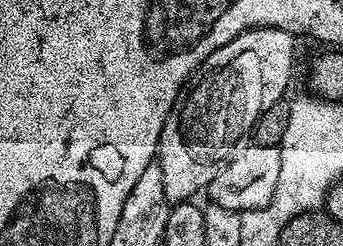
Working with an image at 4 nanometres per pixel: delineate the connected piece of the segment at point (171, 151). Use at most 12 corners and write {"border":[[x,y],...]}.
{"border":[[245,30],[179,91],[157,165],[190,202],[284,97],[296,35]]}

